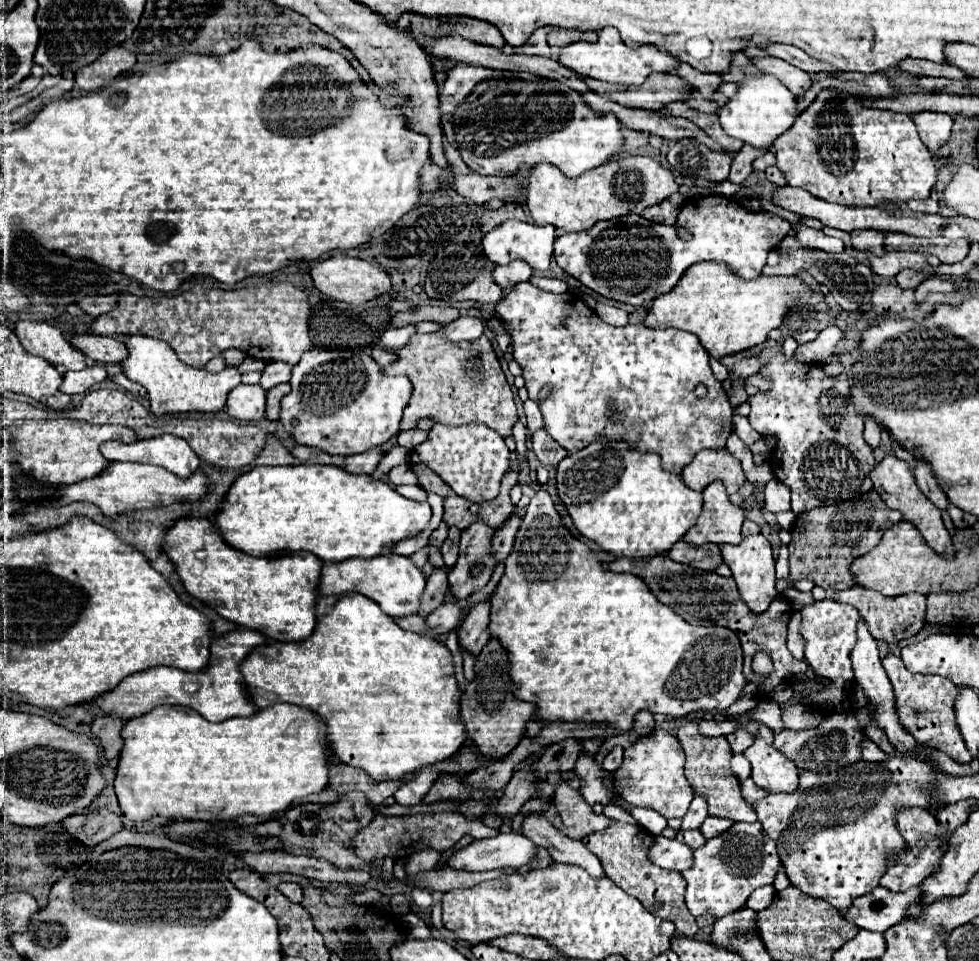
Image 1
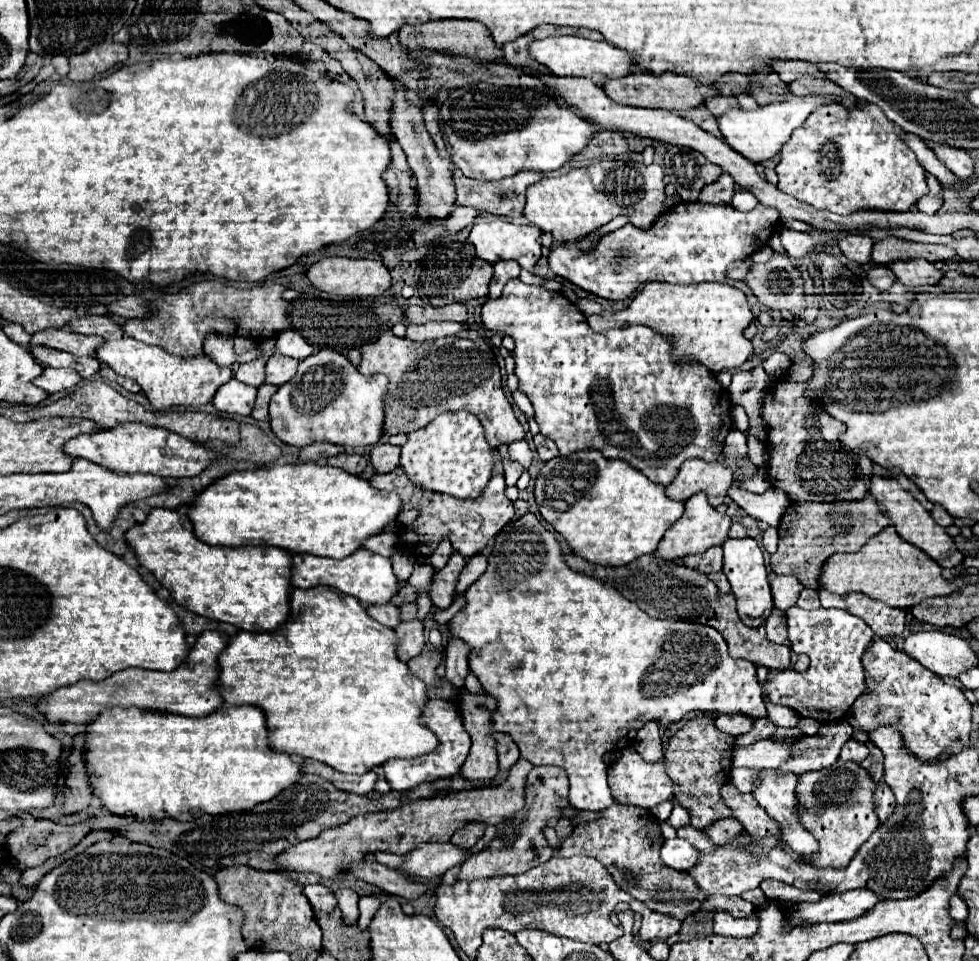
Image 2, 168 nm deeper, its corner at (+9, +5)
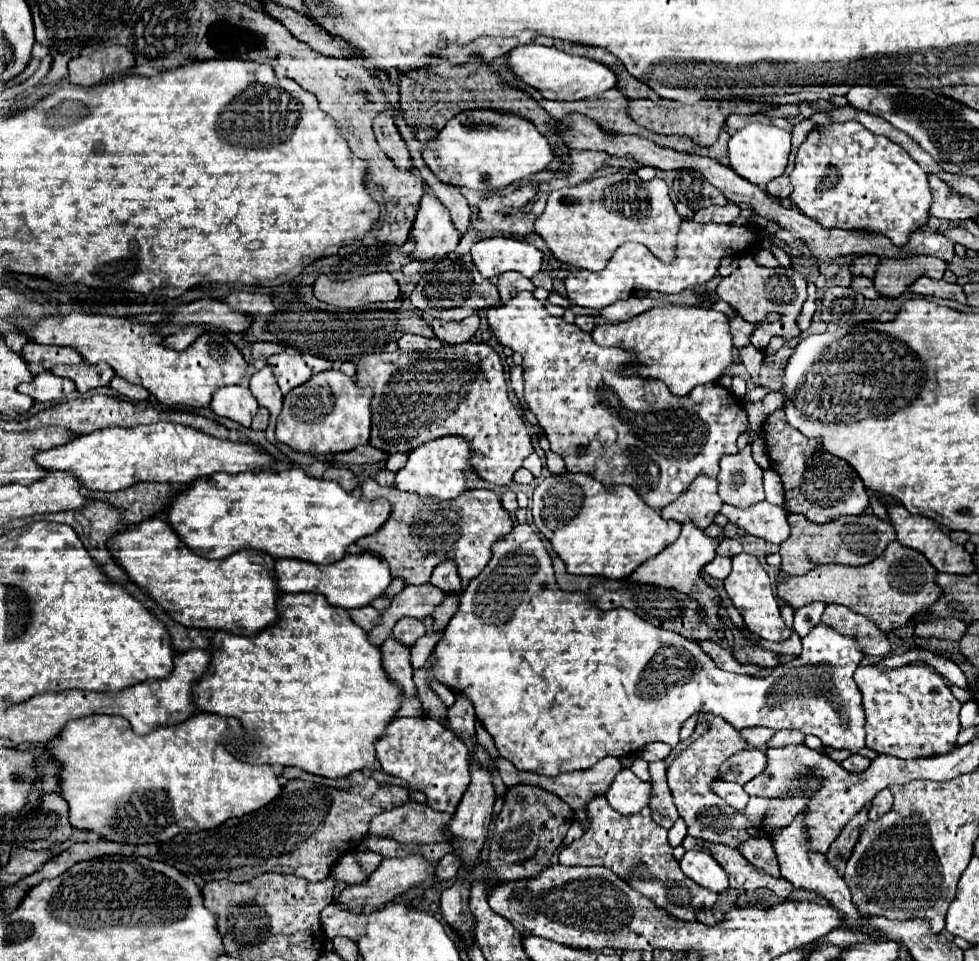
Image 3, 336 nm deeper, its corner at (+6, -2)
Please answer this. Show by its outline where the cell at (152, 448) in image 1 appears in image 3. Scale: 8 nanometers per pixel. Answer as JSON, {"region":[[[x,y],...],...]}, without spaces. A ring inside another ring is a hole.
{"region":[[[175,423],[139,425],[133,429],[109,427],[89,435],[75,437],[69,445],[61,445],[49,451],[41,451],[37,457],[43,469],[69,471],[81,479],[87,489],[93,491],[121,491],[141,481],[159,481],[179,487],[189,487],[197,479],[213,473],[241,473],[247,469],[277,469],[277,461],[251,445],[237,441],[221,441],[209,437],[197,429]]]}

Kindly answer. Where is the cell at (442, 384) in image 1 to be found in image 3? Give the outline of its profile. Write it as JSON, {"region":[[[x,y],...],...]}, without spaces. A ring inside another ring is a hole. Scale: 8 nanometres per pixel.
{"region":[[[445,343],[439,351],[423,353],[369,353],[363,355],[357,363],[355,383],[359,387],[373,387],[373,429],[369,443],[385,453],[409,453],[413,447],[427,443],[429,439],[453,433],[463,435],[465,439],[469,439],[473,449],[471,467],[479,473],[479,477],[495,485],[509,485],[513,481],[515,469],[519,469],[521,461],[533,453],[531,435],[521,415],[507,397],[507,383],[501,359],[487,343]]]}

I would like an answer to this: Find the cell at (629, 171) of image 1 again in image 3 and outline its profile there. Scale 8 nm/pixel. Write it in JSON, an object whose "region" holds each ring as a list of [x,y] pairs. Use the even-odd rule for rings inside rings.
{"region":[[[617,171],[553,191],[547,199],[545,211],[535,221],[535,233],[541,235],[559,261],[573,263],[579,269],[601,271],[609,261],[609,255],[613,255],[613,251],[625,241],[647,245],[659,259],[673,259],[679,225],[681,217],[675,211],[669,187],[663,179],[655,177],[643,181],[635,171]]]}

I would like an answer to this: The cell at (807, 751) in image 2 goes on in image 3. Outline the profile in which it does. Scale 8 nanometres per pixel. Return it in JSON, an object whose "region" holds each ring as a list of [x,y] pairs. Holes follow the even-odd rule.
{"region":[[[715,717],[711,721],[711,727],[695,739],[685,751],[681,751],[671,767],[667,769],[667,783],[671,789],[671,795],[675,799],[679,815],[685,819],[689,827],[689,835],[721,843],[727,847],[737,847],[741,839],[749,839],[753,835],[757,837],[769,837],[777,829],[791,823],[793,815],[797,811],[803,811],[807,805],[807,799],[813,797],[813,793],[823,785],[823,779],[817,775],[799,775],[793,783],[799,787],[799,795],[787,795],[787,797],[775,797],[775,799],[753,799],[749,801],[745,813],[733,811],[721,797],[717,797],[711,790],[712,783],[718,778],[719,767],[725,759],[729,759],[733,753],[739,753],[747,747],[747,743],[737,735],[737,729],[725,723],[721,717]]]}

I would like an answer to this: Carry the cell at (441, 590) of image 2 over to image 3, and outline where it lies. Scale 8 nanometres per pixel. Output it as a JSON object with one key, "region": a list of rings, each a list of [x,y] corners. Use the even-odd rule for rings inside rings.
{"region":[[[431,583],[425,585],[407,585],[399,595],[393,597],[389,609],[381,613],[381,623],[377,629],[369,631],[369,639],[373,643],[383,645],[383,639],[391,635],[393,625],[403,617],[415,617],[423,619],[433,613],[433,609],[445,599],[445,593],[437,587],[431,587]]]}

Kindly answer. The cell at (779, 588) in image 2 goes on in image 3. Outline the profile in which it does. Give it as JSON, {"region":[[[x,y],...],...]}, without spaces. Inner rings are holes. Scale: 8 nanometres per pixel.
{"region":[[[891,541],[887,549],[869,565],[819,565],[801,577],[779,575],[777,595],[793,609],[813,601],[847,605],[849,609],[873,619],[883,631],[891,631],[907,625],[911,617],[941,599],[941,587],[935,583],[935,575],[937,571],[919,551]]]}

